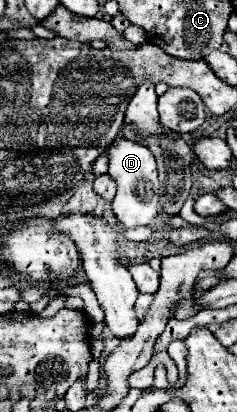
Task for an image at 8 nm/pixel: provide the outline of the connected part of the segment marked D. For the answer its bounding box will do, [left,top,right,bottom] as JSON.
[108,136,160,228]

